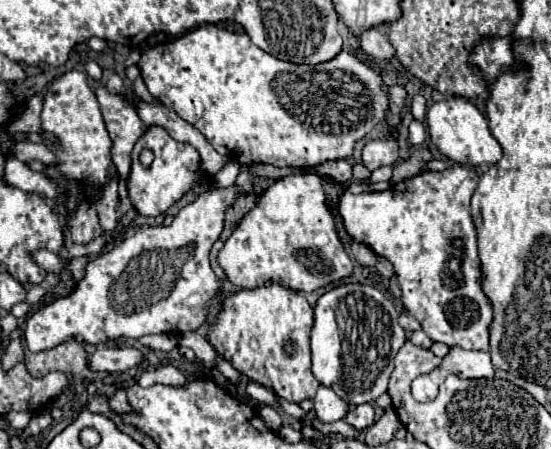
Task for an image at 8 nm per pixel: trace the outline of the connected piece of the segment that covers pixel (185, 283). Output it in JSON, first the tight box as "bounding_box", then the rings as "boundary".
{"bounding_box":[25,166,257,352],"boundary":[[[241,166],[237,180],[229,188],[211,188],[203,192],[195,202],[179,210],[171,226],[141,226],[129,238],[125,238],[111,252],[101,254],[87,266],[85,278],[77,284],[69,298],[59,298],[53,304],[39,308],[25,324],[25,340],[31,352],[55,348],[57,344],[75,338],[83,344],[99,344],[107,338],[141,338],[145,334],[179,334],[197,330],[205,322],[205,304],[215,296],[219,282],[209,266],[209,250],[219,240],[225,226],[225,212],[233,206],[233,198],[245,198],[253,192],[257,174],[251,166]]]}

